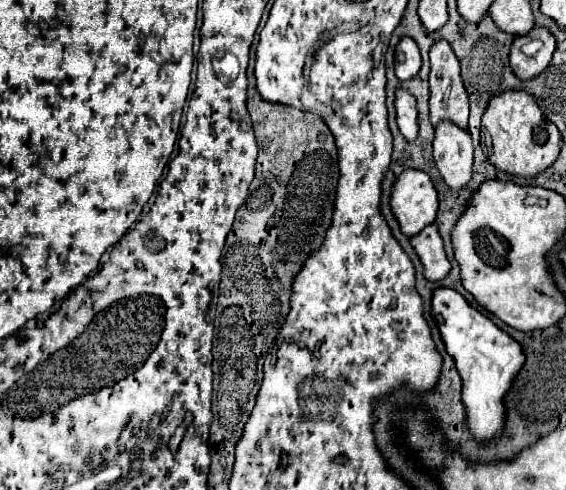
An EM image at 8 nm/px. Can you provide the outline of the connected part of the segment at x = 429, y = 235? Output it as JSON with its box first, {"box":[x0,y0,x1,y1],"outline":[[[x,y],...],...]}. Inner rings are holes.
{"box":[409,223,451,281],"outline":[[[435,223],[427,225],[421,233],[411,237],[409,241],[411,241],[415,253],[419,255],[421,263],[423,263],[425,279],[441,281],[451,271],[451,263],[449,263],[449,259],[445,255],[443,241],[439,237],[439,231],[437,231]]]}

